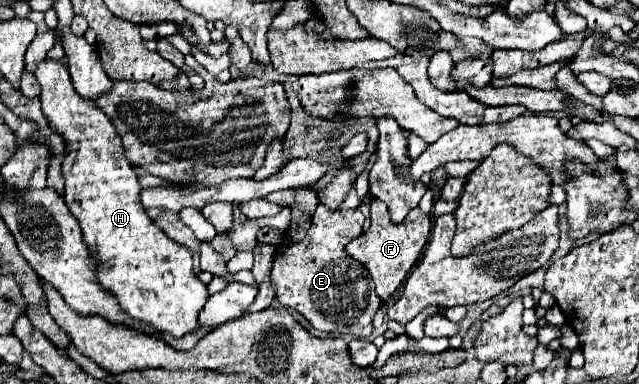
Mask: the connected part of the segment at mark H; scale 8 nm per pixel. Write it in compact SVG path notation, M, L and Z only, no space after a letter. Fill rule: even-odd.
M43 60L37 70L35 78L41 86L41 104L43 112L49 120L49 126L59 132L65 138L67 144L67 156L63 160L63 176L65 176L65 202L71 210L71 214L79 220L85 244L93 258L97 258L97 280L99 284L111 292L121 308L135 320L155 326L161 332L173 334L181 338L183 334L197 328L197 316L201 308L205 306L205 300L209 298L207 286L197 278L193 272L193 256L187 246L177 244L171 240L141 208L141 186L137 180L137 174L133 170L133 164L125 158L123 142L111 124L111 120L101 112L101 108L95 108L93 102L85 100L83 96L77 96L69 68L67 64L59 60Z

